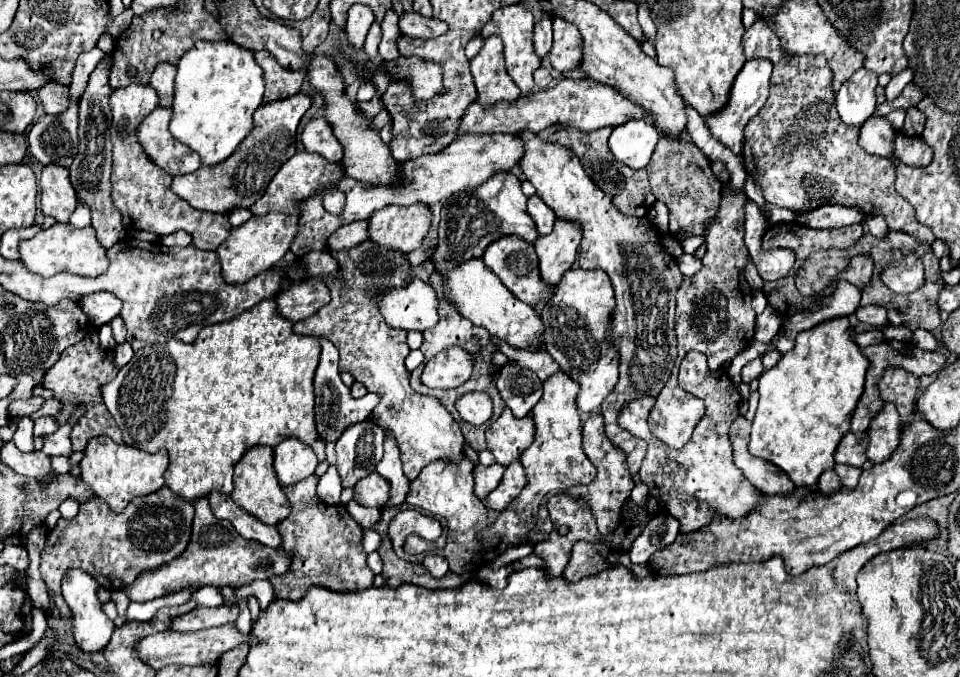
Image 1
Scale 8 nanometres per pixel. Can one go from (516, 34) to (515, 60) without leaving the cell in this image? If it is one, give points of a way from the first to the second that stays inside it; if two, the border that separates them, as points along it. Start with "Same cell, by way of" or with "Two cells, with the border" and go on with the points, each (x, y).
Same cell, by way of (516, 47)

